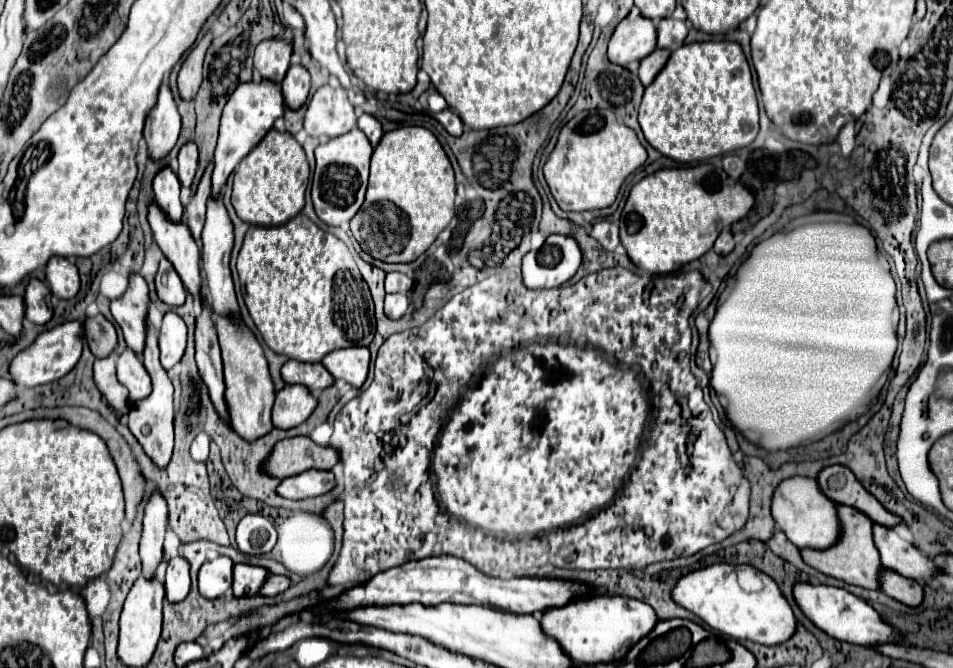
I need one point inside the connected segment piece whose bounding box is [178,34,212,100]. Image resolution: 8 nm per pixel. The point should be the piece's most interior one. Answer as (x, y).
(190, 76)

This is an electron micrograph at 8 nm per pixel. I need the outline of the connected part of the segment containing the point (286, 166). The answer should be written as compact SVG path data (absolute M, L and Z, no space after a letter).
M270 130L260 144L256 144L248 156L242 158L234 172L232 206L240 220L258 226L286 224L290 218L302 212L304 194L308 186L308 160L302 146L288 132Z

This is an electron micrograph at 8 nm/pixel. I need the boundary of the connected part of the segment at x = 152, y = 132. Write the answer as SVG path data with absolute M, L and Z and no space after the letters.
M162 84L158 102L154 110L150 110L146 118L146 128L144 128L148 156L152 160L166 158L170 150L176 146L178 134L180 134L180 114L176 110L176 102L172 98L168 84Z

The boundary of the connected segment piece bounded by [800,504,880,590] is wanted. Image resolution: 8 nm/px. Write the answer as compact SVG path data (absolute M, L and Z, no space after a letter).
M840 504L840 506L836 506L836 510L838 510L838 520L840 520L840 536L838 536L836 544L826 550L802 548L800 550L802 560L822 574L834 576L834 578L844 580L848 584L878 590L878 576L876 574L880 568L880 554L872 542L872 520L868 520L866 514L862 514L860 510L854 510L850 506Z

